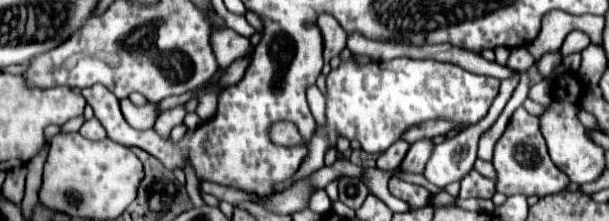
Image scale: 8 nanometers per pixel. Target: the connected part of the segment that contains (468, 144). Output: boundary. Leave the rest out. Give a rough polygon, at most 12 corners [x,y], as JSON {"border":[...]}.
{"border":[[521,73],[501,91],[479,123],[435,145],[427,161],[429,183],[443,189],[473,169],[477,141],[495,123]]}

